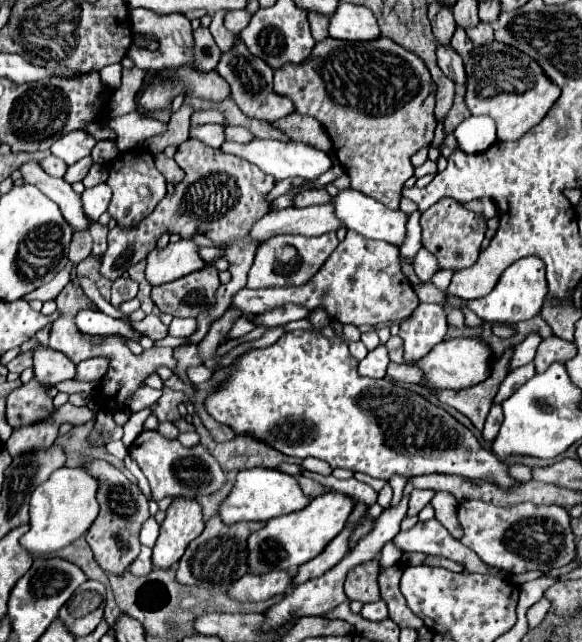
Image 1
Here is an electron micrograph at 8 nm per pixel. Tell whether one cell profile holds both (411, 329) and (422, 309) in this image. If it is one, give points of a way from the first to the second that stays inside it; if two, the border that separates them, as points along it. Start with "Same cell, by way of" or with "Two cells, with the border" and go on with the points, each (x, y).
Same cell, by way of (414, 319)

